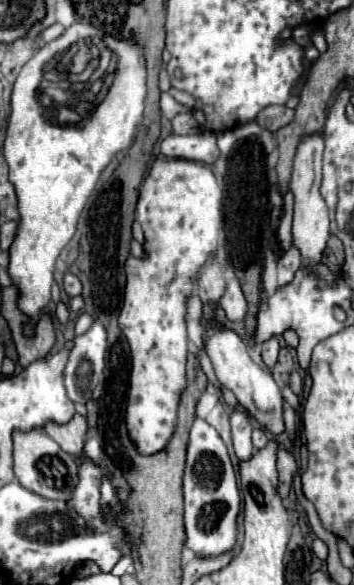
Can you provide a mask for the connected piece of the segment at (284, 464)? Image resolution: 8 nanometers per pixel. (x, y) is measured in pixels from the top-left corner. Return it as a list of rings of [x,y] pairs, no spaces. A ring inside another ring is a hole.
[[[278,450],[276,454],[276,466],[278,466],[278,476],[280,476],[280,486],[278,486],[278,494],[282,498],[288,496],[290,492],[290,484],[292,484],[292,474],[296,470],[296,460],[294,460],[294,454],[292,452],[286,452],[286,450]]]

